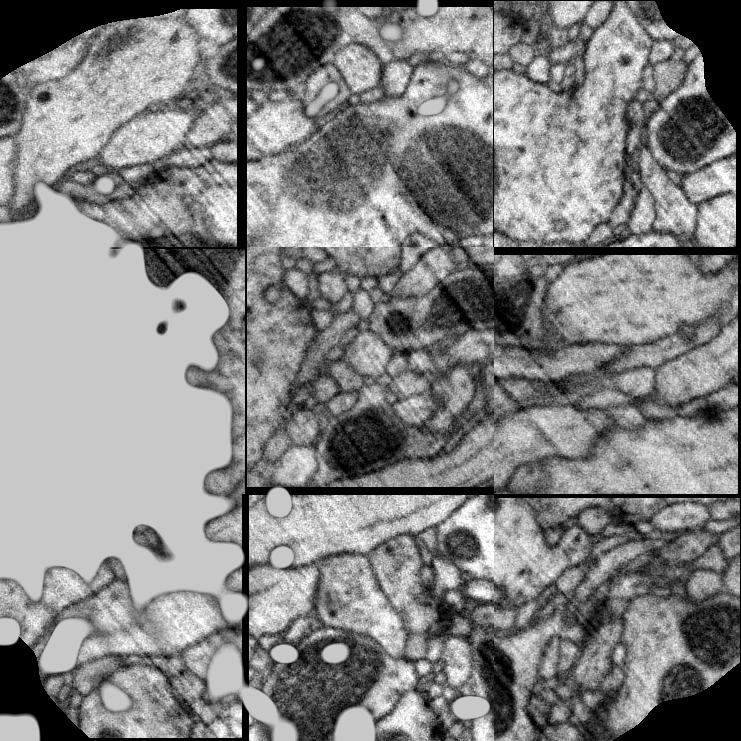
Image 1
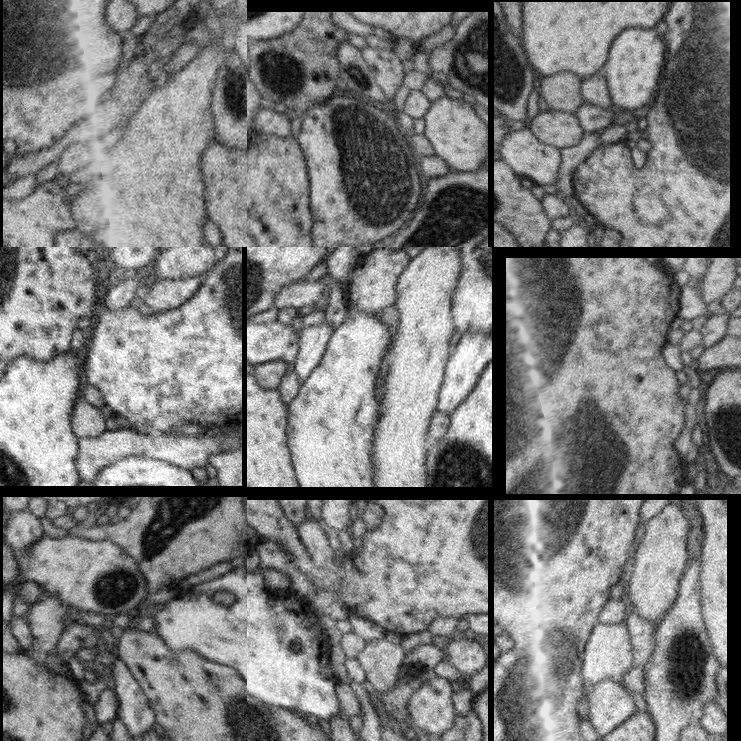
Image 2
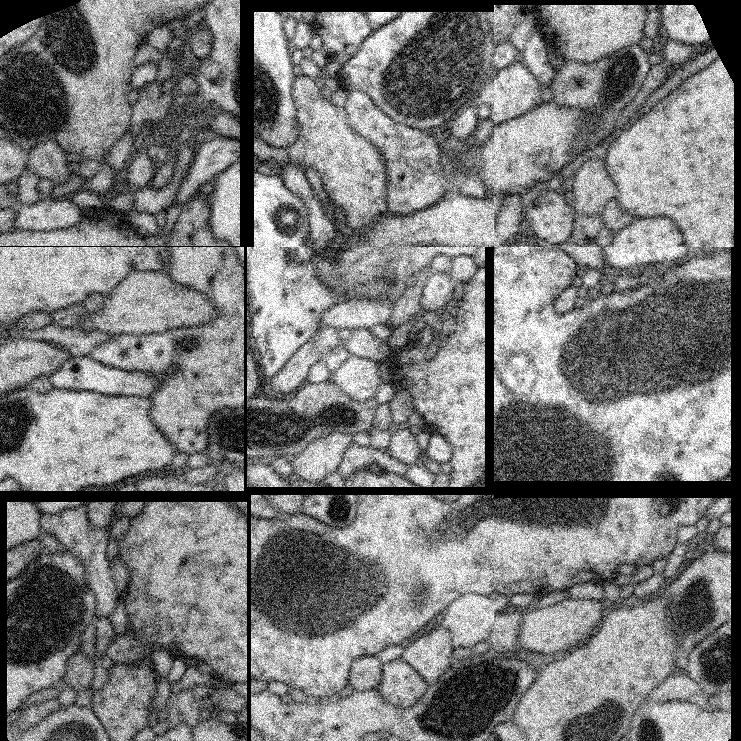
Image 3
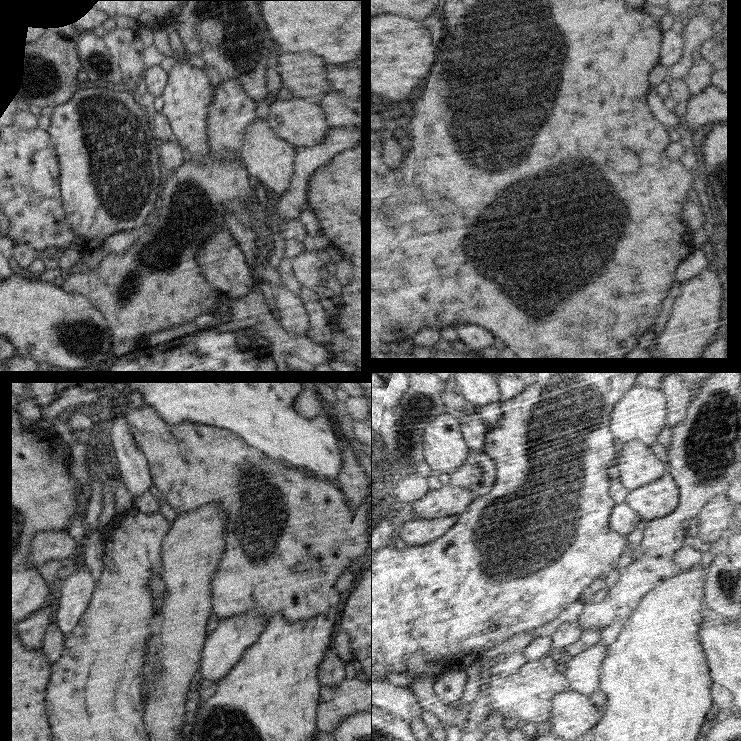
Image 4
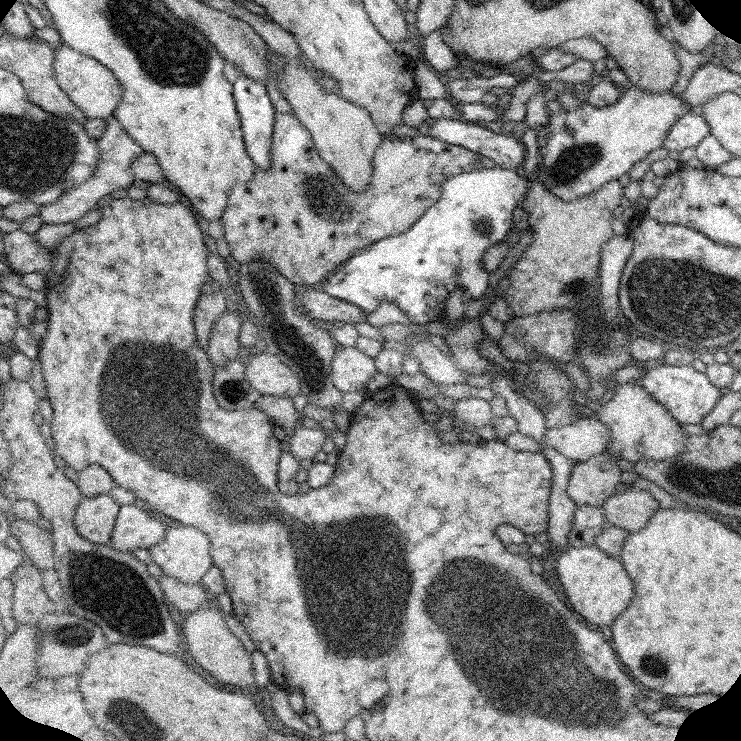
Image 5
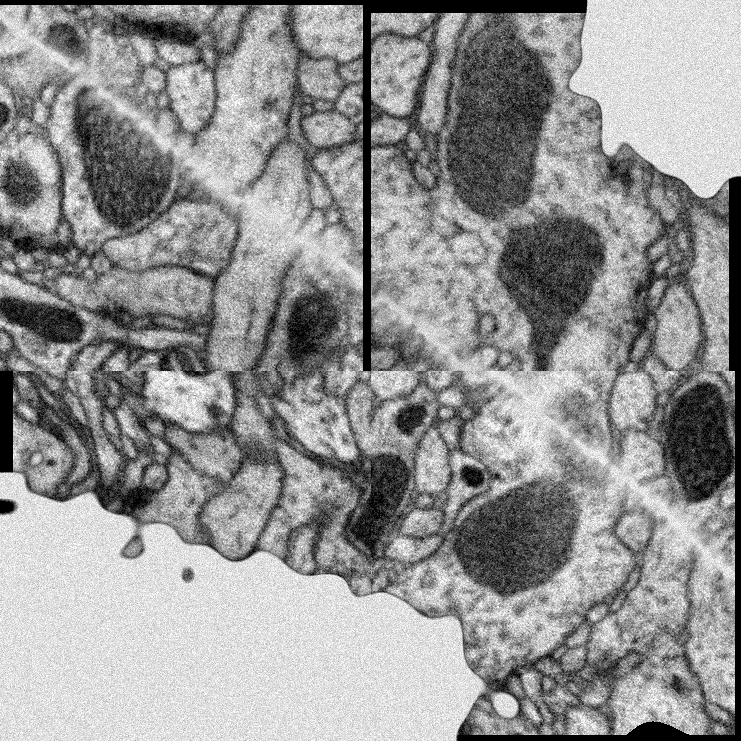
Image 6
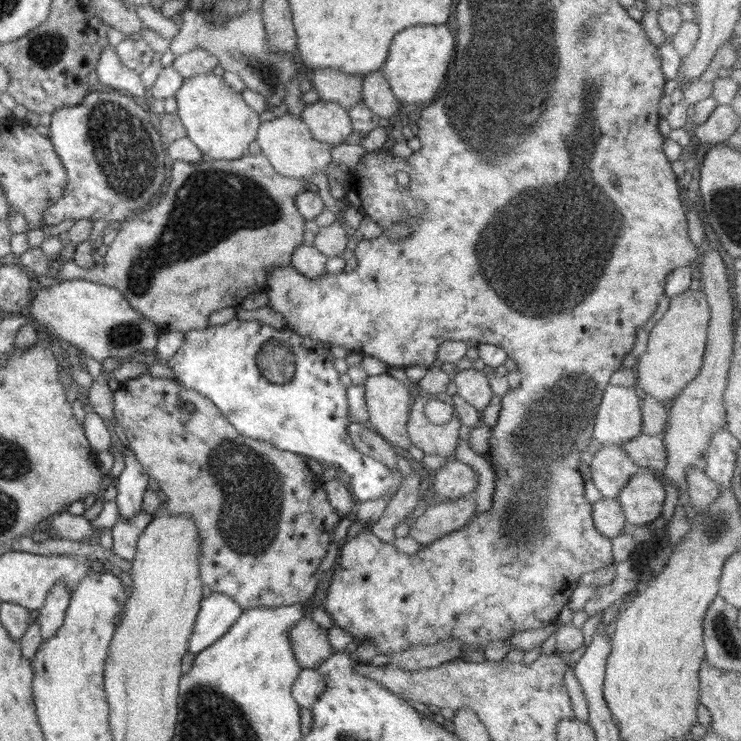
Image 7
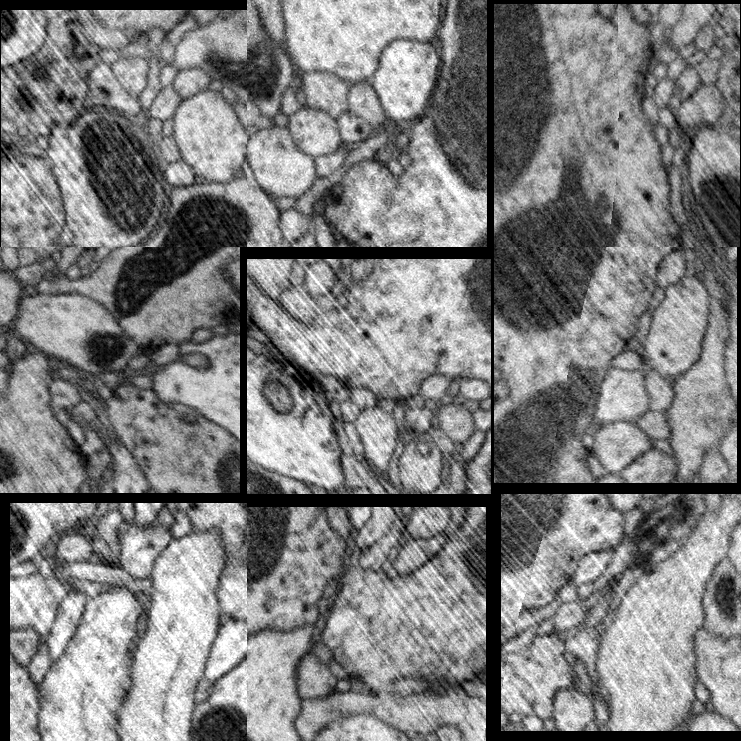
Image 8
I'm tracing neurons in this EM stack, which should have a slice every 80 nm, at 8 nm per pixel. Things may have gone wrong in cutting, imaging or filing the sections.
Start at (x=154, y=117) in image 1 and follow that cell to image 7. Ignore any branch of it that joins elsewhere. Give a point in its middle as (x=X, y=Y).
(x=674, y=358)

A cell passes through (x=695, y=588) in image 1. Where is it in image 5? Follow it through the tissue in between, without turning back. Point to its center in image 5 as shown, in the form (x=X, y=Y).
(x=437, y=3)

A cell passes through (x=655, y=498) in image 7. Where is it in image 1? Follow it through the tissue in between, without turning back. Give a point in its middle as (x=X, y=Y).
(x=360, y=66)

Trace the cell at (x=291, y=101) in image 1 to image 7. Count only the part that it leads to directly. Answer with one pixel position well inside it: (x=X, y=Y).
(x=619, y=421)

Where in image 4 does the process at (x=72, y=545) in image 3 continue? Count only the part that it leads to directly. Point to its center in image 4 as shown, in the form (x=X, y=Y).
(x=333, y=704)

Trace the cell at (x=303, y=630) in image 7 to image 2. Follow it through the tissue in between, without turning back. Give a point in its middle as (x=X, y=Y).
(x=88, y=422)

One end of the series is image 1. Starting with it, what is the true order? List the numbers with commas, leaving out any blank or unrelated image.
1, 6, 3, 5, 4, 2, 8, 7

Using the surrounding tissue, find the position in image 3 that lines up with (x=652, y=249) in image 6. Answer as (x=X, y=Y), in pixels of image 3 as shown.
(x=621, y=564)

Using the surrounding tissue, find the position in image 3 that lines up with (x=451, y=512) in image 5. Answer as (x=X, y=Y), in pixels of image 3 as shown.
(x=522, y=339)

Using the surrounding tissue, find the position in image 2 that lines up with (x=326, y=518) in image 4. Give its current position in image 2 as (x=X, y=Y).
(x=55, y=253)

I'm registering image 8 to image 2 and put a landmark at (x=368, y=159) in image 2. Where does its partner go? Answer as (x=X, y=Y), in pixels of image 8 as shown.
(x=117, y=169)

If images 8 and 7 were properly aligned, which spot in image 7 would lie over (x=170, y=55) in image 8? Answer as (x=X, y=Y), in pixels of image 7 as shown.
(x=173, y=37)

